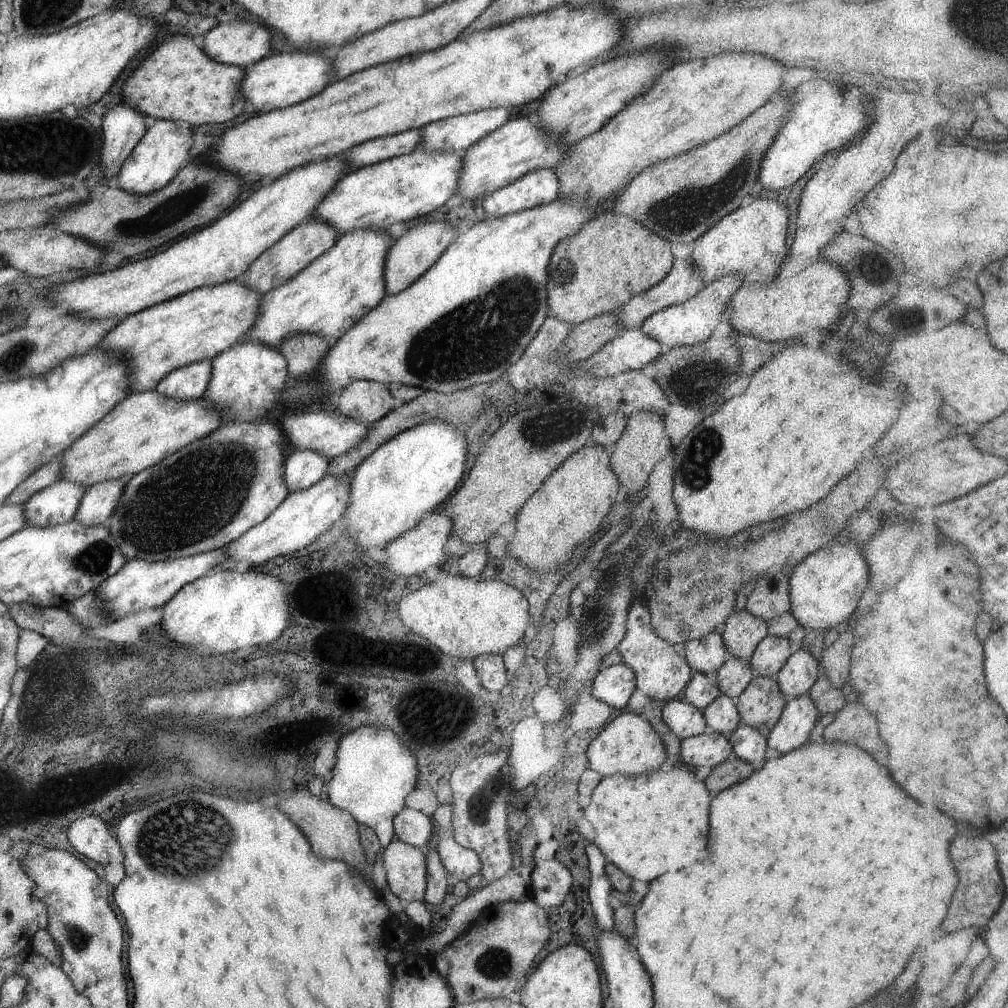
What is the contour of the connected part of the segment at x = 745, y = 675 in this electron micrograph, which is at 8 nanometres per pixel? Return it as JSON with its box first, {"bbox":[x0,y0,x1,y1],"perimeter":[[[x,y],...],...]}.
{"bbox":[716,656,754,700],"perimeter":[[[728,656],[716,670],[716,685],[721,693],[735,700],[754,675],[748,659]]]}

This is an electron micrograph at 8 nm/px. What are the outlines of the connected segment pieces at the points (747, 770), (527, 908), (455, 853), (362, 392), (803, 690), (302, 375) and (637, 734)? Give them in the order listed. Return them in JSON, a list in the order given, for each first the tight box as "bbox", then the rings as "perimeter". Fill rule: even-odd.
[{"bbox":[704,756,755,794],"perimeter":[[[736,756],[727,757],[721,764],[711,768],[704,780],[704,785],[712,794],[717,794],[727,787],[745,780],[755,770],[752,764]]]},{"bbox":[442,898,548,1005],"perimeter":[[[530,898],[526,901],[505,901],[491,905],[480,911],[475,923],[442,948],[442,956],[447,960],[448,971],[444,977],[452,992],[455,1005],[472,1003],[483,999],[505,998],[523,982],[531,970],[533,958],[548,941],[548,910],[538,907]]]},{"bbox":[432,802,480,881],"perimeter":[[[450,802],[441,803],[433,813],[432,819],[437,833],[436,851],[450,881],[466,881],[470,876],[480,872],[480,860],[476,852],[463,847],[454,838],[451,815]]]},{"bbox":[335,380,393,424],"perimeter":[[[355,380],[339,391],[335,410],[343,416],[372,424],[393,408],[393,397],[384,384]]]},{"bbox":[775,649,822,699],"perimeter":[[[803,649],[791,654],[775,676],[784,698],[792,699],[807,694],[816,678],[822,673],[821,668],[815,657]]]},{"bbox":[278,332,329,380],"perimeter":[[[295,332],[283,338],[278,348],[287,362],[288,378],[307,380],[307,376],[315,374],[329,344],[325,336],[313,332]]]},{"bbox":[587,712,667,777],"perimeter":[[[622,712],[591,739],[587,747],[588,768],[602,777],[615,773],[638,775],[659,770],[667,758],[665,747],[654,728],[641,715]]]}]

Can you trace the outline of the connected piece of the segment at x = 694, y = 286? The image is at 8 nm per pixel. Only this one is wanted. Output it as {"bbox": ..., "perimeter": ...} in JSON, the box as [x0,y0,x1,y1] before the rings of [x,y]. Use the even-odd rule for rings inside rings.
{"bbox":[621,257,705,329],"perimeter":[[[691,257],[674,258],[672,267],[663,280],[659,280],[645,292],[631,296],[631,300],[621,305],[621,324],[627,329],[638,328],[647,316],[660,308],[679,304],[693,296],[705,286],[700,280],[700,274]]]}

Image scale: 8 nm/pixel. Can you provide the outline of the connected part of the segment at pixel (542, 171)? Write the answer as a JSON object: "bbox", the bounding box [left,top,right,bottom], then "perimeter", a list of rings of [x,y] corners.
{"bbox":[481,167,558,217],"perimeter":[[[539,167],[488,194],[481,206],[486,215],[502,217],[550,203],[557,193],[558,180],[553,169]]]}

